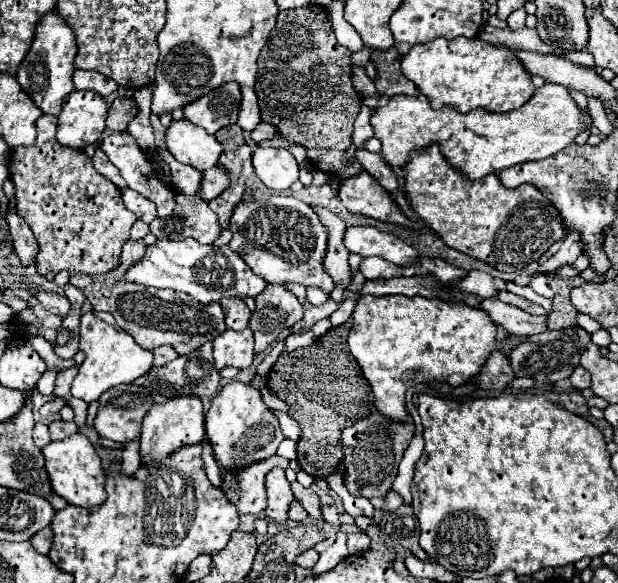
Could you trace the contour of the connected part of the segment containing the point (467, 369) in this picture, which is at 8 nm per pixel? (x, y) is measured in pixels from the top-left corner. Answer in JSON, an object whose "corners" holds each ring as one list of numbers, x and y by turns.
{"corners":[[362,295,358,297,352,313,348,347,350,353,358,359,364,377,372,385,376,409,386,417,404,421,406,419,404,395,410,389,410,385,440,379,450,383,452,387,458,387,480,373,488,355,496,349,496,325,486,311,464,307,462,303,440,303,440,299,426,299,420,295,416,297]]}

